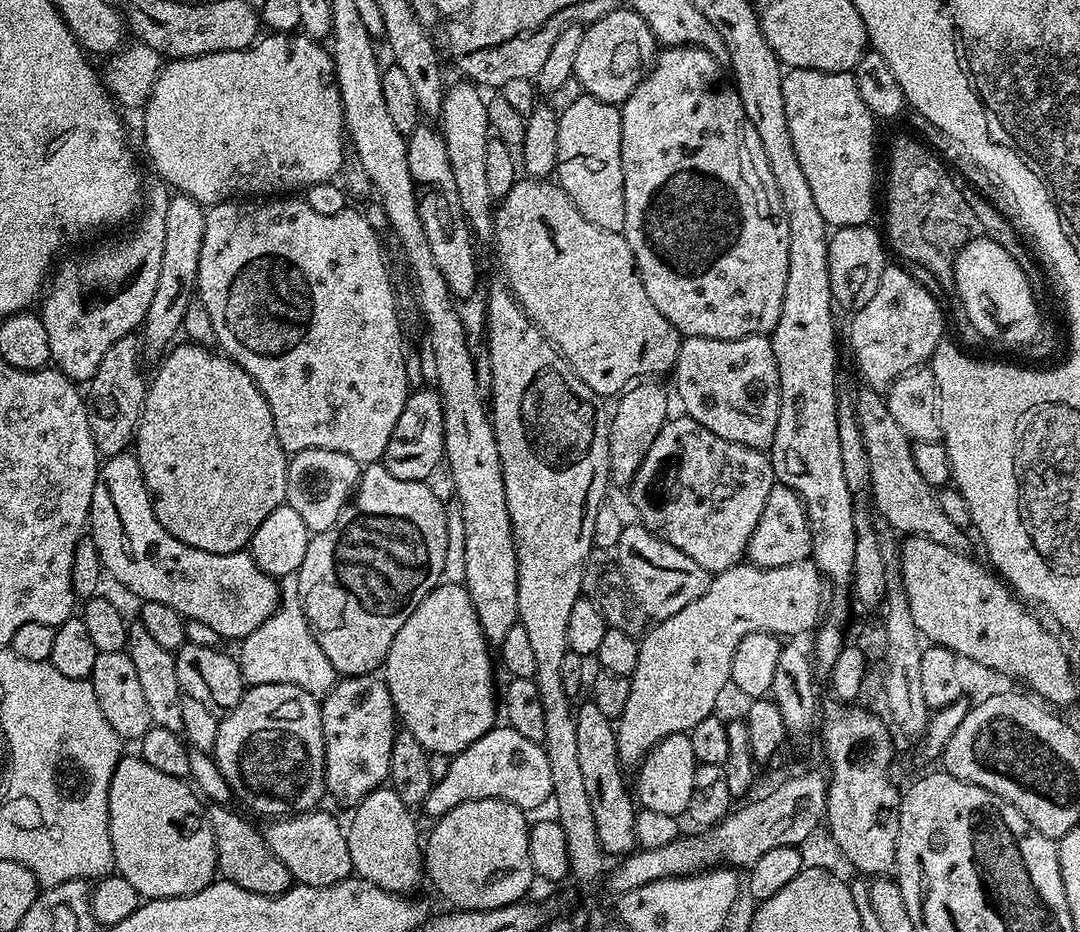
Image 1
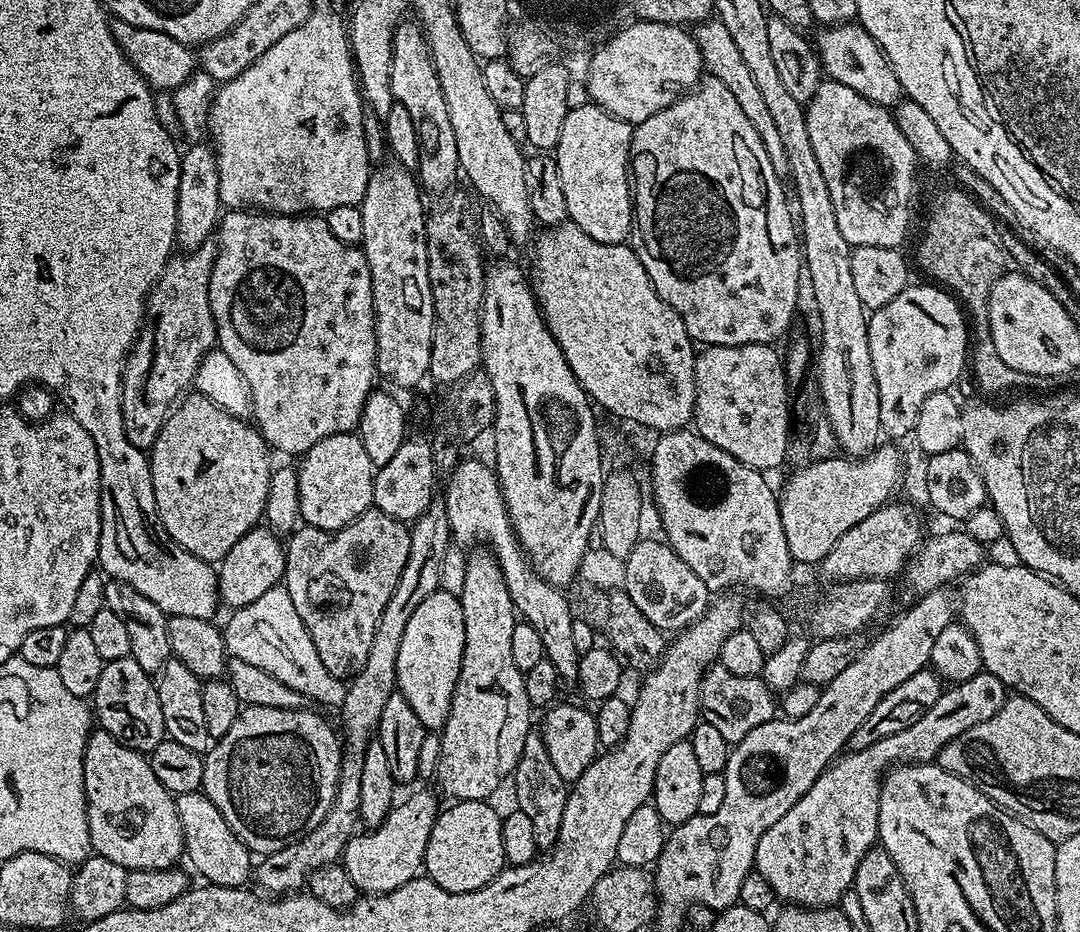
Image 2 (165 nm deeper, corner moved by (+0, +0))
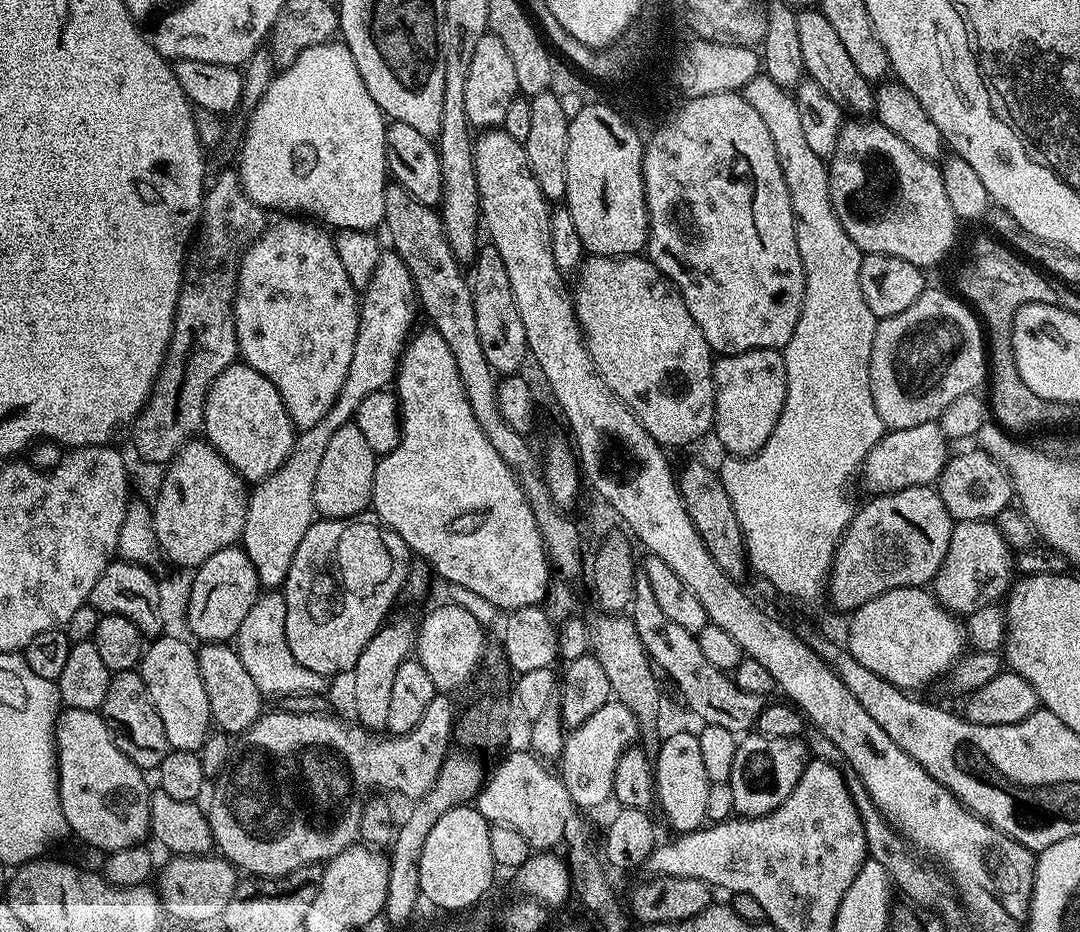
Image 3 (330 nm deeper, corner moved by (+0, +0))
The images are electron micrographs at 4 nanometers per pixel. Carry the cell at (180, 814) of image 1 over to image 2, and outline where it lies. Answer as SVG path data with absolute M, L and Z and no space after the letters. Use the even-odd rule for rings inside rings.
M93 730L88 735L86 750L84 751L84 761L82 762L84 771L84 789L86 790L86 814L88 815L88 825L90 826L90 842L92 843L92 852L102 858L110 858L110 862L118 862L118 866L129 870L158 870L163 868L177 867L184 856L184 835L182 834L181 823L178 822L178 810L176 809L176 797L158 782L154 775L154 770L148 764L148 756L143 752L135 752L133 748L128 748L124 744L118 743L111 734L103 730Z

